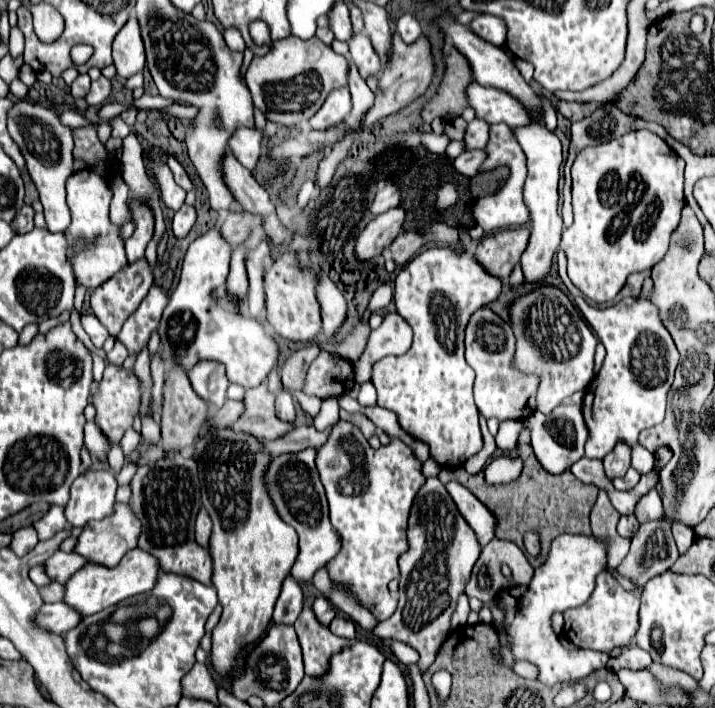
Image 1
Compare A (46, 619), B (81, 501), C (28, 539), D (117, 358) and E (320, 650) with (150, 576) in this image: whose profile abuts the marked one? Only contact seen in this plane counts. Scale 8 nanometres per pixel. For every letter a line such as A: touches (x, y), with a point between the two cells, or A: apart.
A: touches (72, 607)
B: apart
C: apart
D: apart
E: apart

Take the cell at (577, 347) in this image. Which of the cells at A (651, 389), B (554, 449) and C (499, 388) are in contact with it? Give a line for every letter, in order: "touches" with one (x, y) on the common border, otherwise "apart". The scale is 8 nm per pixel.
A: touches (585, 320)
B: touches (552, 410)
C: touches (521, 371)

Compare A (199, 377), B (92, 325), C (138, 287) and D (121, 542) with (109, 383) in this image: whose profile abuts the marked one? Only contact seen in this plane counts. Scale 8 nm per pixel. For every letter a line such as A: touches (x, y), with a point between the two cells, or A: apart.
A: apart
B: apart
C: apart
D: apart

